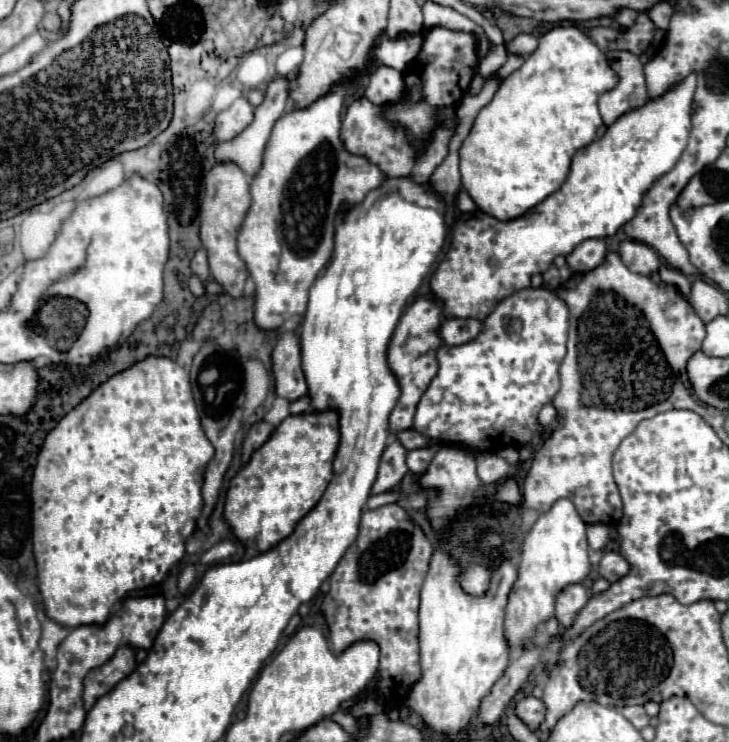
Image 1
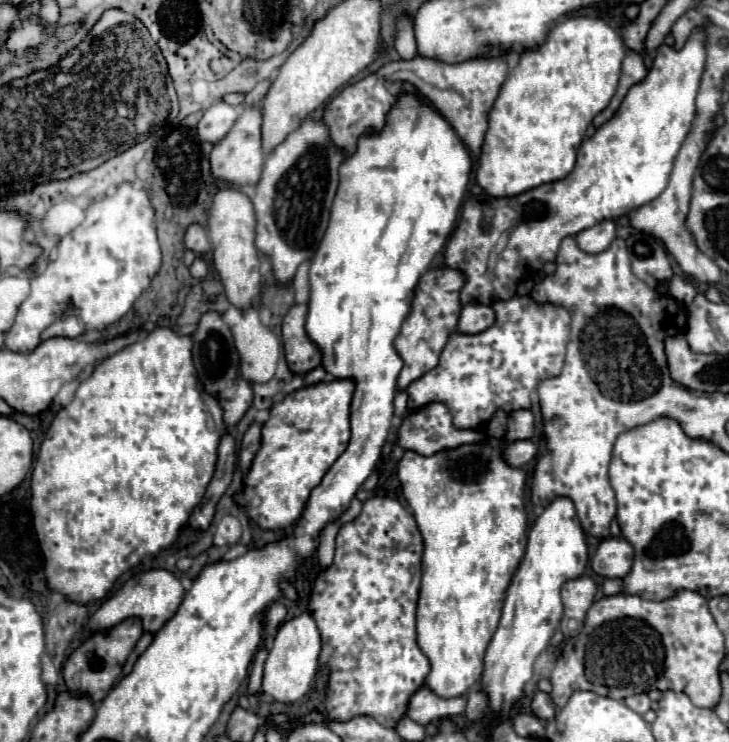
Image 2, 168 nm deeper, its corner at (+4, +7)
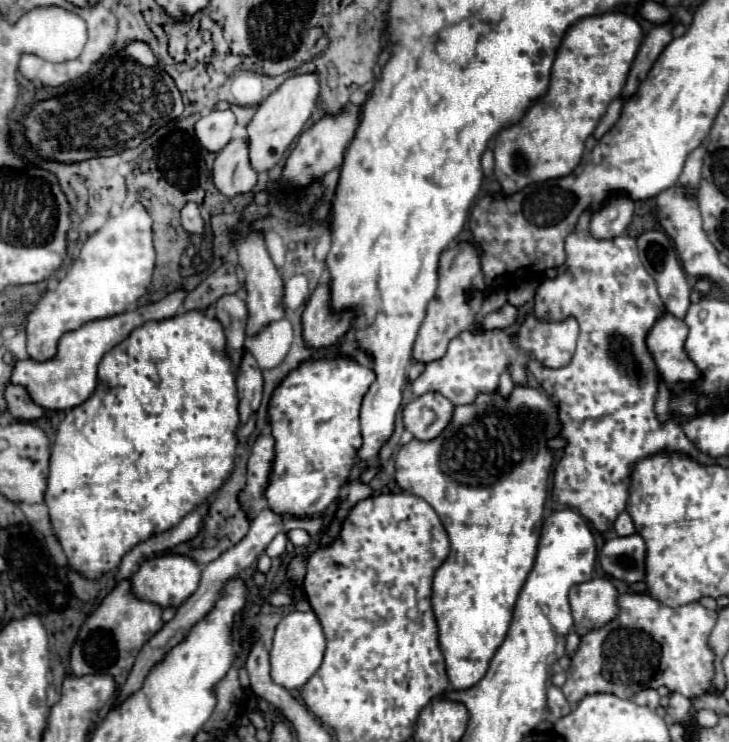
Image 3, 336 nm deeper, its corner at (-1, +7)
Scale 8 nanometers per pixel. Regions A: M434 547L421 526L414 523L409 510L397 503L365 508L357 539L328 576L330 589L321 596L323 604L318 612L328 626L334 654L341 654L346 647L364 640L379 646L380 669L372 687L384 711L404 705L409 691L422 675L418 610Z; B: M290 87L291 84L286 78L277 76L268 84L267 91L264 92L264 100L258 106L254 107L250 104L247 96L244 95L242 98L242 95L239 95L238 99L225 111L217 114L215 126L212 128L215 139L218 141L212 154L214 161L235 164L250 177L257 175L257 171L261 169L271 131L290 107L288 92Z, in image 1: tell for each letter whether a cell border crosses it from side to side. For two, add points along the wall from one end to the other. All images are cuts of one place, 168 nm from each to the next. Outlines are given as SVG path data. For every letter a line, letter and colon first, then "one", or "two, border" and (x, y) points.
A: one
B: two, border (255, 107), (251, 121), (243, 129), (232, 138), (218, 142)

